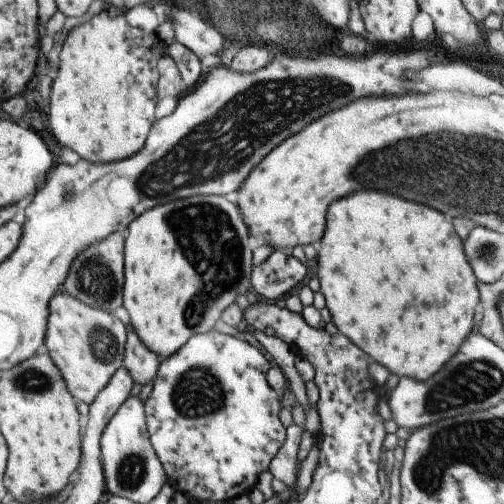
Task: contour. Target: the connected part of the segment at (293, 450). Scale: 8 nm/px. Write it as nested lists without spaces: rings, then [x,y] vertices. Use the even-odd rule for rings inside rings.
[[[295,423],[287,427],[287,441],[283,444],[283,449],[278,453],[278,456],[274,459],[274,463],[271,464],[271,474],[283,480],[287,484],[288,488],[291,488],[299,476],[297,470],[299,470],[299,440],[301,440],[301,434],[303,434],[304,426],[297,425]]]

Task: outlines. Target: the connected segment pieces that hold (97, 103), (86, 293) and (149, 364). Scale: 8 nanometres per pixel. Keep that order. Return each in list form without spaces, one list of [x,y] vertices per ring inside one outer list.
[[[104,8],[88,22],[68,32],[60,52],[59,76],[53,82],[48,114],[51,132],[57,142],[73,148],[83,159],[95,164],[113,163],[143,151],[151,128],[157,122],[159,96],[159,58],[166,45],[156,33],[145,32],[127,22],[125,14],[111,16]]]
[[[117,232],[115,236],[107,236],[107,240],[91,244],[85,248],[71,264],[69,276],[63,284],[63,290],[73,294],[85,304],[93,308],[101,308],[108,312],[115,312],[123,306],[123,290],[125,290],[126,272],[126,233]]]
[[[131,324],[127,325],[128,344],[126,345],[126,360],[124,367],[129,370],[129,374],[133,376],[131,380],[135,380],[137,384],[144,386],[149,381],[154,381],[158,376],[161,367],[161,358],[155,356],[153,352],[145,346],[145,342],[141,342],[139,334],[135,332],[135,328]]]

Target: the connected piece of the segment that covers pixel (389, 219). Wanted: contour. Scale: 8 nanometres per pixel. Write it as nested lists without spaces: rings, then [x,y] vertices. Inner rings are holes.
[[[359,190],[349,196],[343,196],[343,200],[337,200],[335,204],[331,204],[331,212],[327,212],[327,232],[323,232],[323,240],[319,240],[319,246],[322,248],[318,252],[315,266],[320,286],[319,292],[325,299],[325,317],[333,322],[339,334],[343,334],[351,342],[355,340],[353,342],[355,346],[359,344],[359,348],[363,348],[363,352],[367,356],[371,356],[375,362],[383,364],[389,374],[396,375],[398,378],[411,378],[411,380],[423,382],[429,376],[435,375],[435,372],[455,354],[461,340],[471,330],[473,308],[477,306],[479,296],[477,296],[477,288],[475,288],[475,276],[473,276],[473,272],[465,260],[463,248],[461,248],[461,240],[457,238],[451,222],[445,220],[445,216],[441,212],[435,212],[433,208],[429,208],[425,204],[409,202],[399,196],[379,192],[379,190]]]

